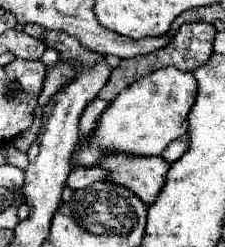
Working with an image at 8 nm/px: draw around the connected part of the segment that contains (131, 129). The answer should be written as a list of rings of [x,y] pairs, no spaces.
[[[162,67],[140,81],[126,87],[100,115],[96,129],[76,143],[72,167],[96,167],[108,155],[134,155],[158,157],[166,145],[188,131],[188,113],[196,99],[196,79],[192,73],[182,73],[176,67]]]

